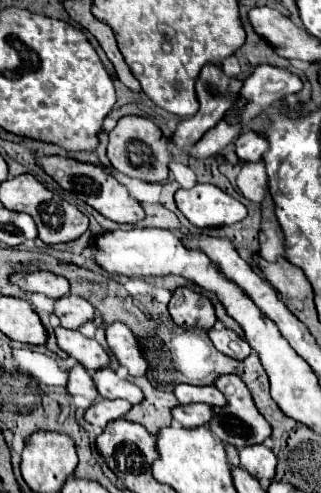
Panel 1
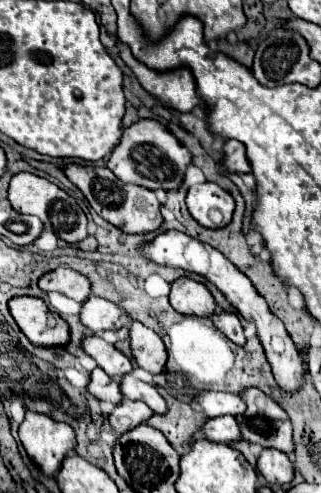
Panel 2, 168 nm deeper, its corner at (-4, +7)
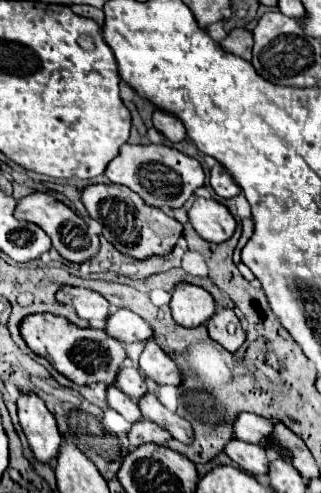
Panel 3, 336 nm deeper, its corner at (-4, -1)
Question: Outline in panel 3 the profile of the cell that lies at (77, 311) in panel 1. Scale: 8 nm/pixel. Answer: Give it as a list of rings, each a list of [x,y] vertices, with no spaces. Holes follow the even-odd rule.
[[[118,308],[106,318],[106,334],[118,342],[138,342],[152,336],[152,328],[132,310]]]

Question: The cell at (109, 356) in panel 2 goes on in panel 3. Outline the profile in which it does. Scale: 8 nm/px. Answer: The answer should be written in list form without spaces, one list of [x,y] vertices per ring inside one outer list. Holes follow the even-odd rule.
[[[122,366],[118,370],[118,376],[116,376],[116,382],[114,386],[118,390],[122,390],[126,396],[130,396],[132,400],[136,400],[138,396],[146,394],[146,382],[144,378],[140,376],[140,372],[136,368],[128,368],[128,366]]]

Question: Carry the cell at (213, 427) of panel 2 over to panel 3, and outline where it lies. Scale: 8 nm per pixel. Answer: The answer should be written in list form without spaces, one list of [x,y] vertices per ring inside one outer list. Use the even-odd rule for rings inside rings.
[[[238,438],[228,440],[224,452],[246,472],[252,472],[254,476],[266,474],[268,472],[268,458],[264,448],[256,446],[256,444],[246,444]]]

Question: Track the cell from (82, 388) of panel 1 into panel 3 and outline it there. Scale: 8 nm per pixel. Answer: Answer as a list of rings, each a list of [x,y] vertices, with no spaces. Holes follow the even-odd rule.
[[[108,386],[106,388],[106,400],[108,400],[108,406],[114,408],[118,414],[122,414],[128,422],[136,422],[142,418],[140,410],[138,410],[138,404],[134,400],[130,400],[124,392],[120,392],[116,386]]]

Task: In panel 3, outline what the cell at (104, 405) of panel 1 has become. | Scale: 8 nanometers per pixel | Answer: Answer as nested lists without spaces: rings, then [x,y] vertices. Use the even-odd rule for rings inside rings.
[[[138,420],[138,424],[132,424],[130,432],[128,432],[128,442],[132,446],[138,446],[138,444],[144,444],[144,442],[154,442],[154,444],[160,444],[160,446],[166,446],[166,440],[170,438],[170,434],[160,428],[158,424],[150,422],[150,420]]]

